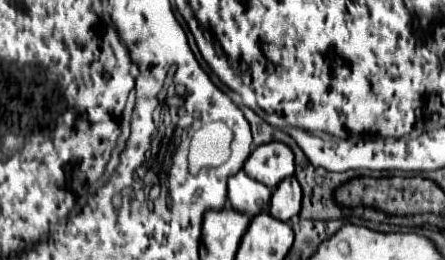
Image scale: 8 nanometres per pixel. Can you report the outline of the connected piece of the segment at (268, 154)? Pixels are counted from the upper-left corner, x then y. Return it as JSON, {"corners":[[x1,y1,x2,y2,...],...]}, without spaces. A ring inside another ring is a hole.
{"corners":[[283,143,259,145,245,161,243,171,249,173,249,177,255,181,269,185,269,189,275,189,285,177,291,177,295,173,293,151]]}

